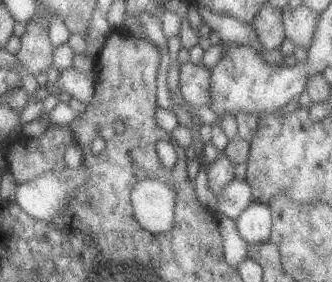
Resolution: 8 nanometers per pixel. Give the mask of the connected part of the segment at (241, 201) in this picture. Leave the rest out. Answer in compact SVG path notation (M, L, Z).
M234 178L217 194L216 213L235 221L235 218L252 203L249 186L244 180Z

